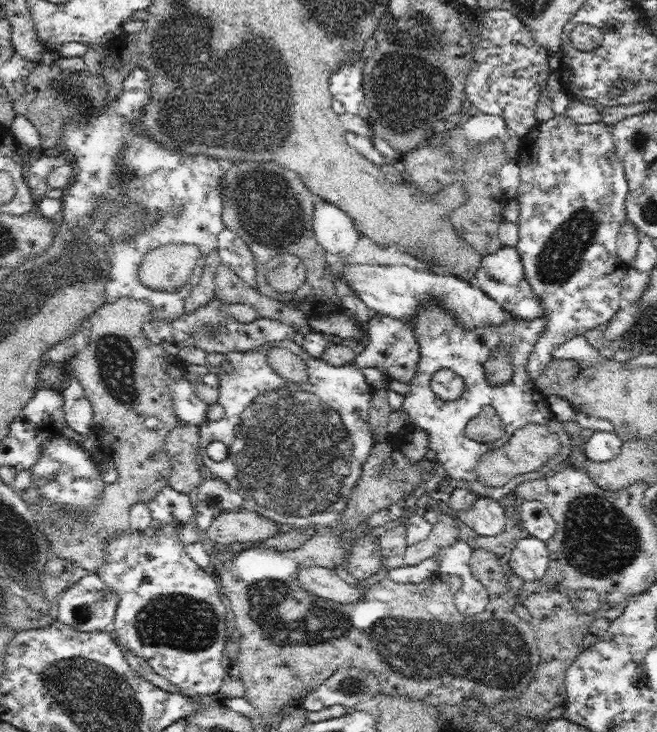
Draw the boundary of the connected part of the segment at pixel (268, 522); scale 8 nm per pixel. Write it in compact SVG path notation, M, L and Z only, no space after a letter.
M246 508L222 510L206 531L210 541L220 544L232 542L260 542L279 534L272 519Z

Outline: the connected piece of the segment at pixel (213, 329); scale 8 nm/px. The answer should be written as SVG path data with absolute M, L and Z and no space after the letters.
M212 298L208 304L196 308L194 311L187 310L185 314L172 320L172 322L160 322L150 317L143 324L143 333L150 342L162 345L163 349L170 354L177 352L185 346L202 348L206 353L220 352L225 355L230 351L247 351L277 345L281 340L294 338L295 328L287 322L274 320L272 318L258 317L254 322L248 324L238 322L223 311L223 300Z

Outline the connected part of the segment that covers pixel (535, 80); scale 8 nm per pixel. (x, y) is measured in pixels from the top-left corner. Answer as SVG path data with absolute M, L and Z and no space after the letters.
M492 9L481 11L481 13L483 16L481 41L478 48L473 50L474 64L466 80L467 105L476 106L484 114L504 117L507 128L516 131L517 136L523 137L538 124L534 117L534 110L539 100L540 90L552 72L549 68L550 52L532 39L532 33L526 29L526 25L510 11Z

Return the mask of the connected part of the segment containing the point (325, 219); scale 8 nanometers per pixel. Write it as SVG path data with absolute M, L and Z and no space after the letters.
M324 200L314 208L313 231L318 244L326 252L341 258L353 252L360 238L350 216Z

